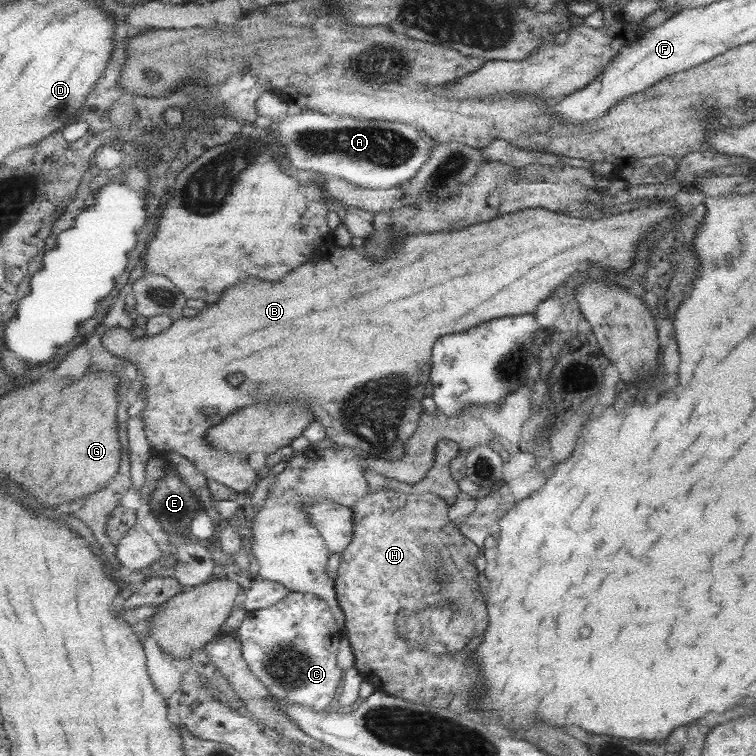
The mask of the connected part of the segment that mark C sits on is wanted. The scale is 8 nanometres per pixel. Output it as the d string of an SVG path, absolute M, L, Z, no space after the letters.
M290 591L290 595L275 606L248 611L238 635L243 646L242 655L250 670L278 700L303 704L315 712L332 709L331 702L338 700L337 688L345 676L345 670L338 665L338 650L345 633L326 600L313 593Z

